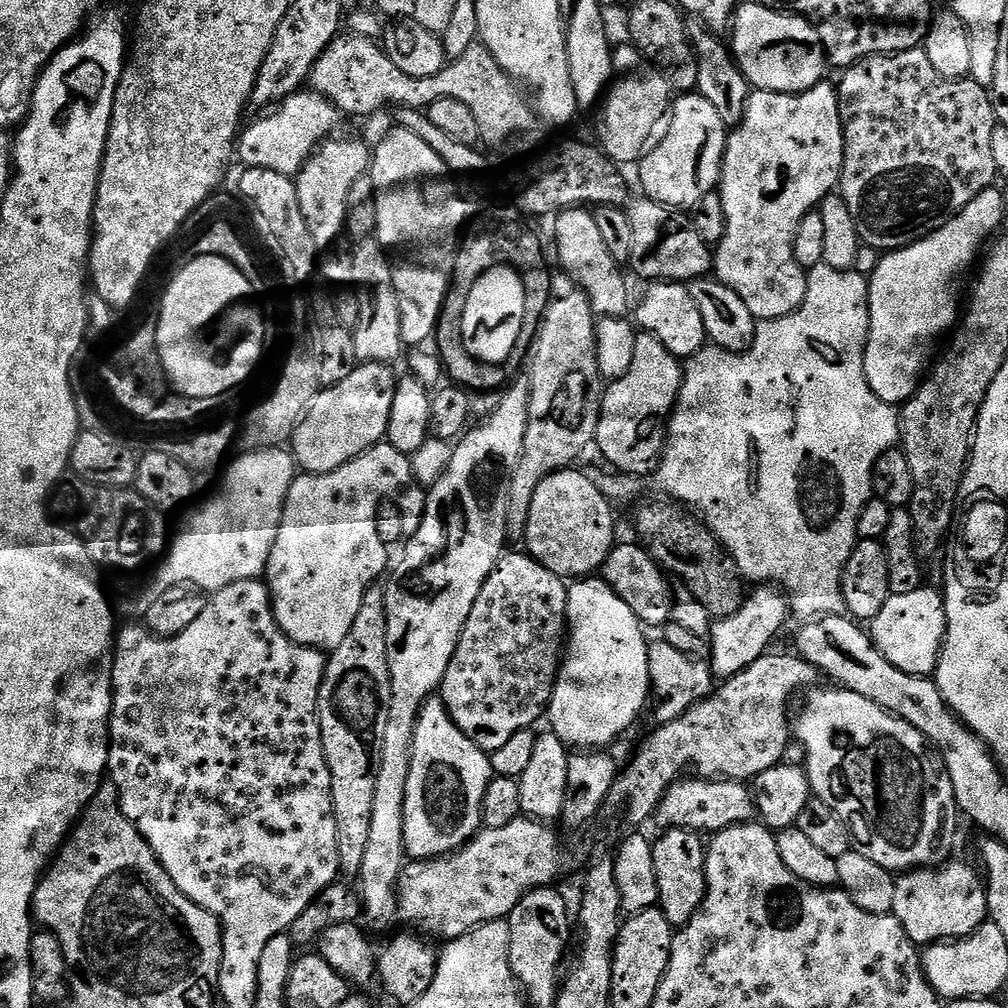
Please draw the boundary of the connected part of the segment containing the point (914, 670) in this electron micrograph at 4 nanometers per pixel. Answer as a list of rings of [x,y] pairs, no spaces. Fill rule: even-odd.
[[[921,586],[910,594],[891,595],[882,606],[882,614],[870,621],[870,635],[877,650],[898,670],[911,676],[931,677],[936,671],[940,647],[946,638],[946,606],[944,597],[929,586]]]

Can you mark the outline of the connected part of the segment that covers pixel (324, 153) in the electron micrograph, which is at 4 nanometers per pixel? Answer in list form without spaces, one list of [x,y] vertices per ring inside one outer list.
[[[352,136],[329,138],[308,157],[299,174],[295,176],[298,190],[298,206],[302,206],[302,218],[306,218],[306,226],[310,226],[310,234],[314,238],[317,253],[324,254],[340,239],[346,236],[346,198],[350,194],[350,186],[358,178],[362,178],[372,163],[372,152],[360,140]]]

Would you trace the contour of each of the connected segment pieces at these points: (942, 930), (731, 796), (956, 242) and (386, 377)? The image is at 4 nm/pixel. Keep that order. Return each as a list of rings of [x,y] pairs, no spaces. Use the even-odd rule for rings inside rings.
[[[945,863],[943,866],[925,866],[915,870],[909,870],[895,877],[894,906],[891,915],[898,918],[898,922],[906,930],[906,934],[917,946],[940,944],[949,940],[955,942],[963,940],[966,936],[979,933],[980,928],[989,919],[988,894],[982,883],[979,871],[975,872],[968,864]]]
[[[705,779],[703,782],[687,780],[673,784],[661,798],[660,809],[654,817],[655,823],[664,824],[665,829],[691,828],[701,834],[715,834],[724,828],[746,824],[753,819],[754,801],[751,791],[743,783],[721,779]]]
[[[990,187],[938,231],[881,255],[868,281],[870,326],[864,369],[870,390],[882,402],[903,405],[920,387],[933,363],[936,339],[947,337],[957,327],[962,312],[960,275],[975,262],[976,255],[978,260],[1002,225],[1003,191]]]
[[[361,363],[350,378],[329,388],[321,387],[308,407],[308,413],[292,431],[290,441],[290,451],[305,473],[338,470],[338,466],[350,462],[387,437],[390,406],[394,406],[398,383],[398,376],[392,370],[387,364]]]

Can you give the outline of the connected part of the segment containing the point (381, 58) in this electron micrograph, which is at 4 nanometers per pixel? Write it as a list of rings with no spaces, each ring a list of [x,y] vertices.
[[[341,34],[313,66],[310,88],[326,97],[340,113],[348,115],[349,112],[352,116],[372,116],[388,107],[426,110],[438,102],[438,98],[454,98],[474,114],[478,134],[485,145],[507,145],[514,134],[531,133],[531,128],[538,124],[538,113],[525,89],[501,70],[487,46],[479,42],[460,57],[448,60],[438,74],[430,74],[430,78],[414,78],[402,74],[375,39]]]

